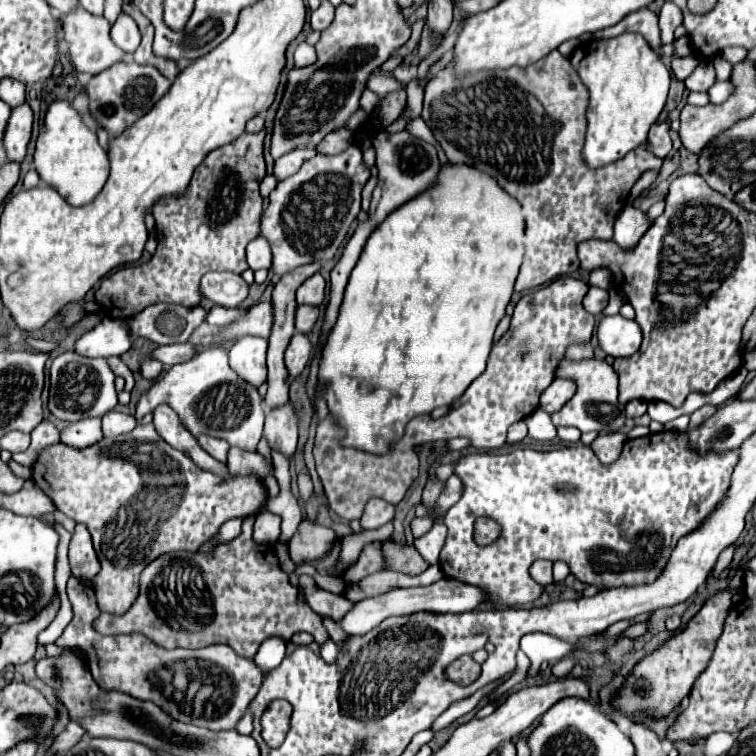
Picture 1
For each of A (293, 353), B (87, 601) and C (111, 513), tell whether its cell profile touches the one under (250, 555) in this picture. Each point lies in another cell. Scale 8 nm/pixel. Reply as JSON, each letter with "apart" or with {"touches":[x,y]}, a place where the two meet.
{"A":"apart","B":{"touches":[168,648]},"C":{"touches":[141,573]}}

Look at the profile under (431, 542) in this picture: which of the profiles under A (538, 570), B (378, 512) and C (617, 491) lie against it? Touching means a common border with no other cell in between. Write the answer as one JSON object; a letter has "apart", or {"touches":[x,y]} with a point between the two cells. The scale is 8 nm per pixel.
{"A":"apart","B":"apart","C":{"touches":[440,550]}}

